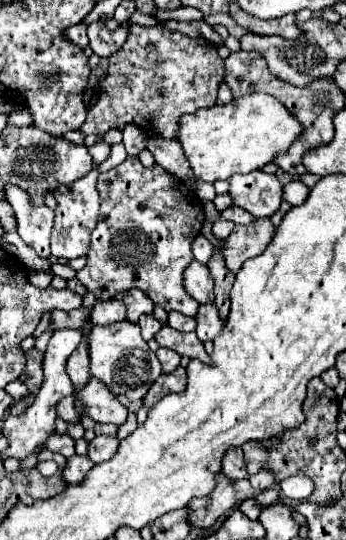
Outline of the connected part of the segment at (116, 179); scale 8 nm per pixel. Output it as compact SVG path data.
M127 157L119 167L111 169L111 171L107 171L107 173L101 173L99 179L97 179L97 191L99 191L99 197L101 197L101 211L99 211L97 227L95 227L95 231L91 233L91 249L89 249L89 255L87 255L87 265L85 265L81 271L77 271L77 279L79 279L89 291L93 291L99 301L109 301L109 299L115 297L117 293L137 287L137 289L141 289L143 293L147 293L147 297L149 297L153 303L161 305L167 313L169 313L169 311L179 311L179 313L183 313L183 315L195 317L199 303L197 303L193 297L189 297L189 295L185 293L185 289L183 289L183 271L185 271L187 265L193 261L193 257L191 257L191 241L199 235L201 225L203 225L203 219L205 219L205 215L203 215L203 203L201 203L201 199L197 197L197 193L195 193L185 181L179 181L175 175L167 173L161 165L155 165L153 169L147 169L147 167L141 165L141 161L139 161L137 157Z

